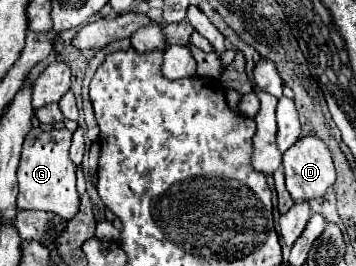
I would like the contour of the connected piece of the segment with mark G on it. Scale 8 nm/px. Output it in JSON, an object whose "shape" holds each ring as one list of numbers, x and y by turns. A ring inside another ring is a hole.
{"shape":[[33,128,23,142,23,152,17,168,19,180,19,210,53,210,61,218,73,218,79,212,79,192,75,186,75,164,69,158,71,132,67,128]]}

